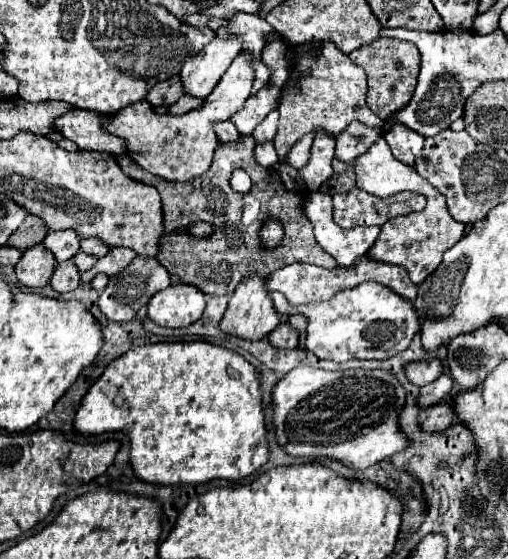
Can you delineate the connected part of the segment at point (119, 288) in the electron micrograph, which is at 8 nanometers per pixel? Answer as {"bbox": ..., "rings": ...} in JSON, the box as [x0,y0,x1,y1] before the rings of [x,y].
{"bbox":[97,257,171,321],"rings":[[[135,257],[135,261],[125,267],[119,275],[111,277],[105,291],[101,293],[97,305],[99,311],[109,319],[109,321],[131,321],[137,317],[137,311],[147,305],[147,301],[161,289],[167,289],[171,285],[171,275],[163,265],[159,265],[157,259],[145,259],[145,257]]]}

